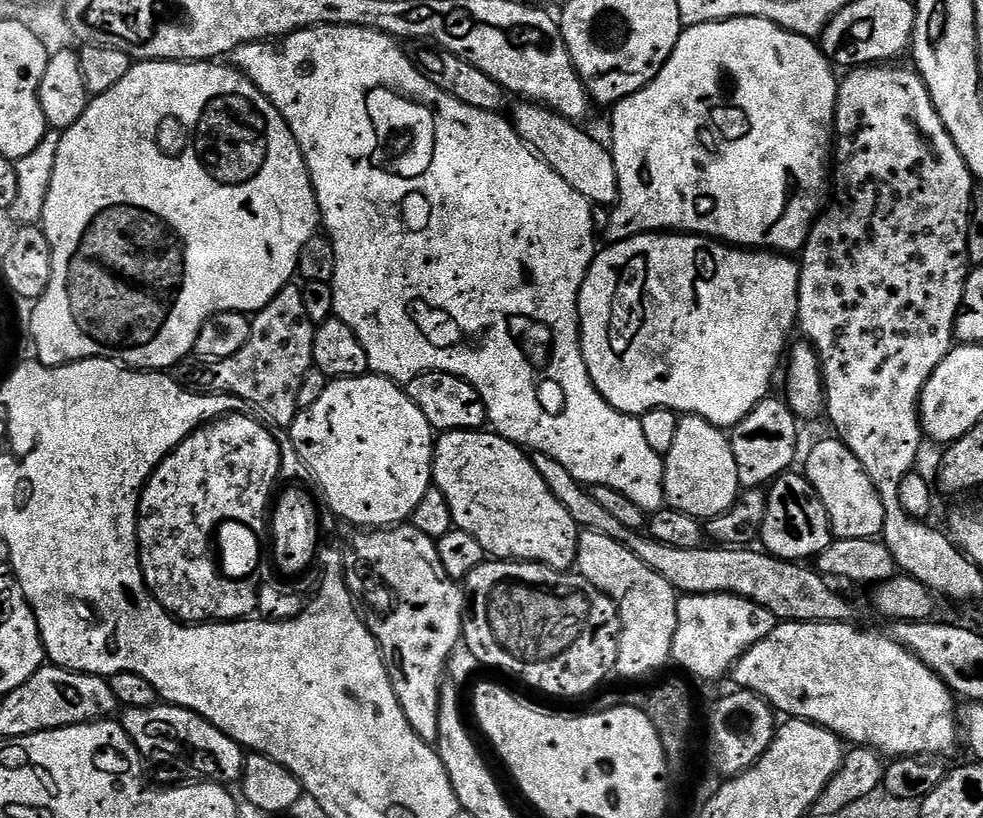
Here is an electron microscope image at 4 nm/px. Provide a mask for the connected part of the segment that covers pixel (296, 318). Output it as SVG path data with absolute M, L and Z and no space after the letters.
M296 282L287 284L265 308L261 308L251 317L251 322L252 329L246 346L242 346L242 350L238 350L238 354L230 358L209 363L205 367L208 369L201 374L200 380L204 384L209 384L213 388L211 389L213 393L229 392L230 395L237 396L238 399L245 400L248 404L253 404L257 408L255 411L265 421L275 425L277 429L291 429L296 413L300 411L298 390L302 386L302 378L306 378L306 374L314 367L312 355L314 354L316 325L310 322L306 314L306 306L302 302L301 285Z

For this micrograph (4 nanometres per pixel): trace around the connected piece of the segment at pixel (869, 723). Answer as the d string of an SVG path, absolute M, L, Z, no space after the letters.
M780 622L777 623L776 629L769 634L762 642L758 642L746 654L742 654L742 658L733 667L730 673L730 680L733 680L737 689L745 692L755 692L756 695L768 701L777 713L783 714L788 718L797 720L808 720L811 724L822 726L826 730L830 730L835 736L839 736L841 740L852 746L862 748L873 748L875 752L879 752L888 758L903 758L906 756L914 756L917 758L944 758L944 755L951 750L956 744L956 736L958 740L958 707L954 694L942 682L942 678L938 678L938 674L934 674L934 670L930 670L930 666L926 666L918 657L910 650L906 650L892 639L891 635L880 632L867 632L864 628L855 628L855 623L846 624L801 624L799 622Z

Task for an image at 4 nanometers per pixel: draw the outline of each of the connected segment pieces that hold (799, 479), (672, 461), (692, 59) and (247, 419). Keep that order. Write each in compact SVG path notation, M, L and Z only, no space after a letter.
M789 470L772 481L766 495L768 509L758 540L768 555L777 556L779 560L808 562L832 545L832 523L826 514L826 506L822 506L822 498L818 498L818 490L814 490L807 476Z
M681 415L674 446L670 446L663 461L664 499L667 507L682 514L690 514L695 520L707 522L736 505L742 489L738 466L734 462L732 441L725 429L714 427L701 416Z
M738 18L737 20L723 20L713 24L699 24L693 28L685 27L681 31L678 42L670 54L670 58L662 66L662 70L652 81L642 90L638 90L633 96L628 96L625 100L620 100L611 109L612 112L612 144L610 151L614 158L614 166L618 174L618 186L620 187L620 198L611 209L609 226L606 231L608 244L616 244L620 240L629 240L635 236L645 234L691 234L694 236L706 236L709 240L718 240L729 246L735 246L745 250L767 250L777 254L796 254L803 249L813 224L820 219L825 211L826 203L824 199L830 196L830 161L834 156L834 129L836 127L836 90L838 87L838 76L835 76L834 65L824 54L824 49L820 47L816 40L808 40L804 36L799 36L793 32L782 30L774 22L766 22L762 18Z
M255 415L252 416L224 416L221 420L213 419L211 422L197 428L196 431L191 432L154 469L151 478L144 485L143 492L140 493L140 510L136 518L136 540L140 544L140 569L144 575L144 581L152 597L171 616L189 626L245 619L257 611L262 600L262 575L260 576L260 571L264 568L264 534L266 538L266 514L264 518L264 511L266 513L269 511L270 501L274 496L272 487L275 486L276 479L278 481L281 479L282 473L280 471L280 451L273 429L267 423L257 419Z

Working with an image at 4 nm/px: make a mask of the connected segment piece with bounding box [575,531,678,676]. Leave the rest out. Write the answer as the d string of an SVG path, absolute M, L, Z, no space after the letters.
M581 531L575 567L620 609L620 645L615 671L624 676L648 676L672 660L674 634L678 630L678 593L662 574L654 574L642 558L606 534Z

